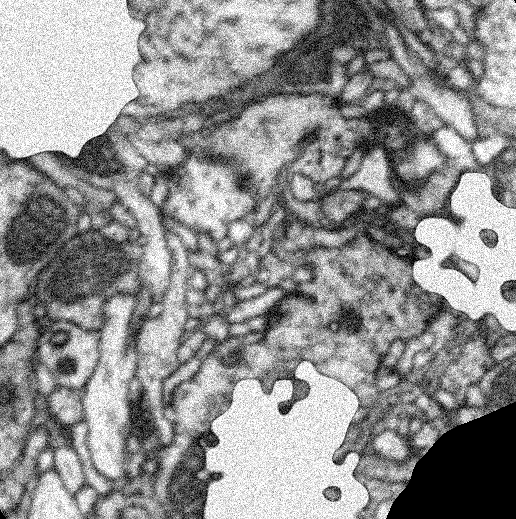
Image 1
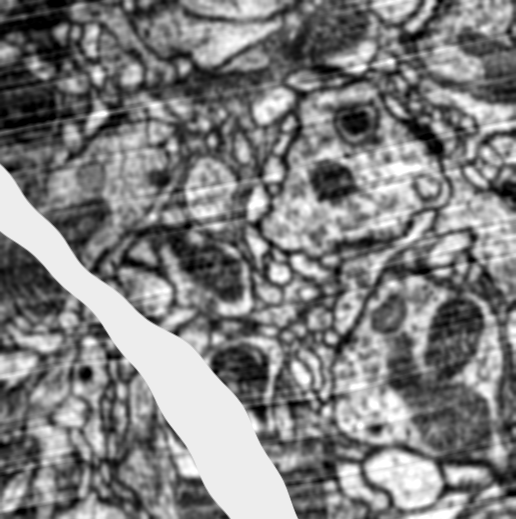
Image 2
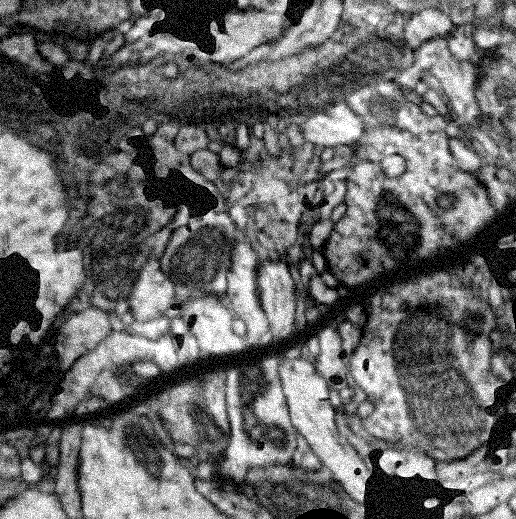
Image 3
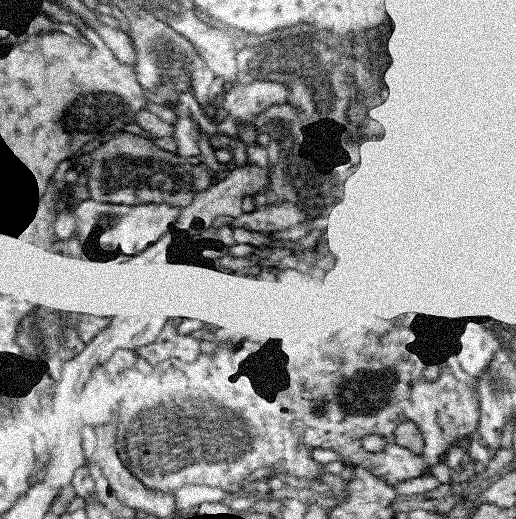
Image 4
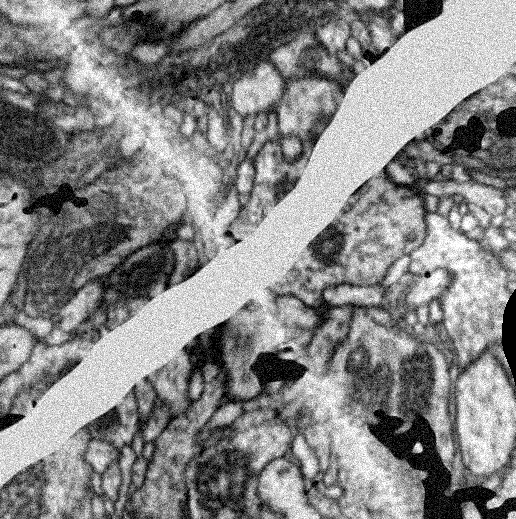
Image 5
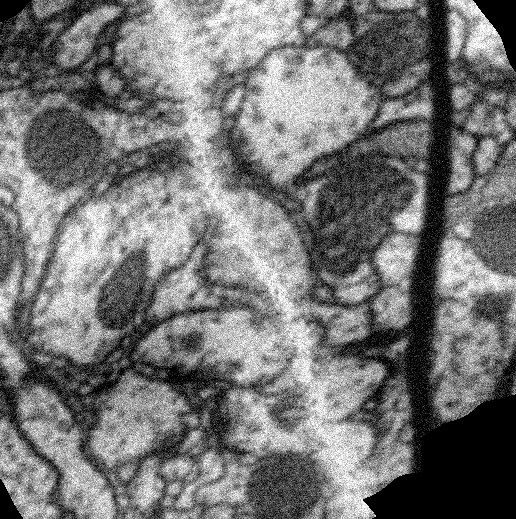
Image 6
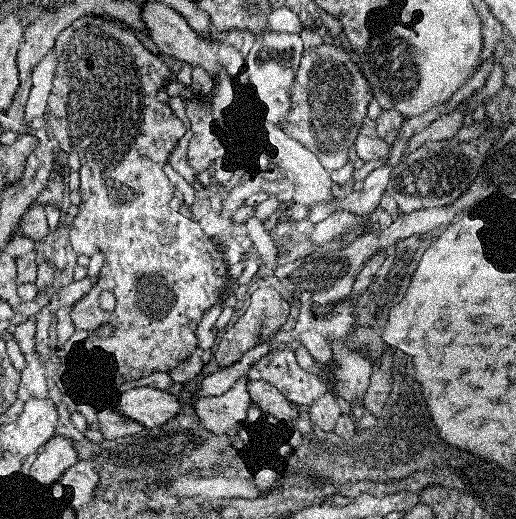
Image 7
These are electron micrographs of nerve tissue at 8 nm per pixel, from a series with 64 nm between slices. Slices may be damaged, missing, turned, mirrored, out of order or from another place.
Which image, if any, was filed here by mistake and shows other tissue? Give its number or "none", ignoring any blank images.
6

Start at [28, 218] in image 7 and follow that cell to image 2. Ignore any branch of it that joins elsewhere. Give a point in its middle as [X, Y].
[452, 246]

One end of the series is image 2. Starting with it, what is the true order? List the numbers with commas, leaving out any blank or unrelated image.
2, 5, 3, 4, 7, 1

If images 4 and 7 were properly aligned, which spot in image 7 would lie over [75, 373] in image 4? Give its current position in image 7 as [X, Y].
[199, 22]

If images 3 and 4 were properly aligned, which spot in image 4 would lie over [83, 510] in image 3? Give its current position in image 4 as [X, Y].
[24, 45]

